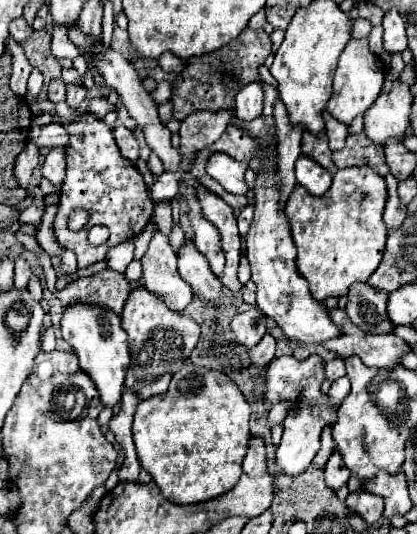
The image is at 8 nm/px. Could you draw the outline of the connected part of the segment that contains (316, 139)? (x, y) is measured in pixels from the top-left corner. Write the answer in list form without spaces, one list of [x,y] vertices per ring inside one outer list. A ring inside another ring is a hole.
[[[304,131],[304,135],[302,135],[302,155],[314,159],[316,163],[320,163],[332,175],[338,171],[338,167],[332,161],[332,151],[326,145],[326,135],[310,135],[308,131]]]

